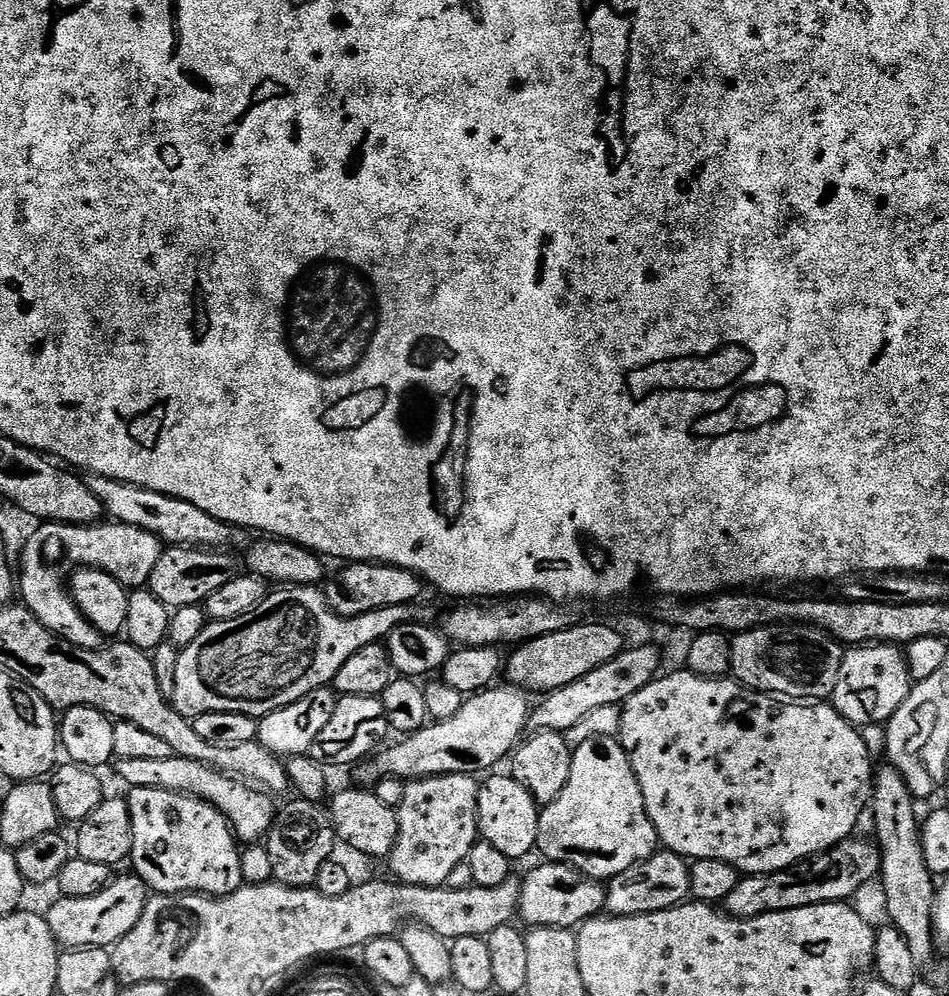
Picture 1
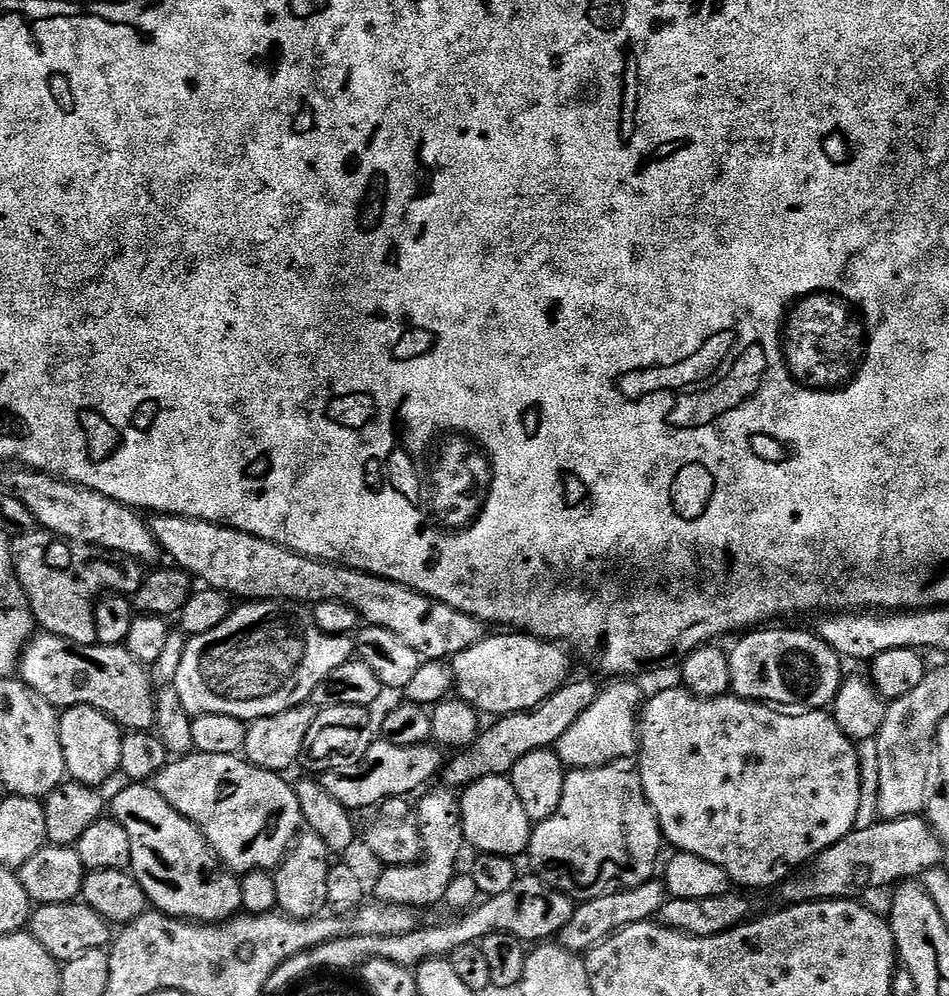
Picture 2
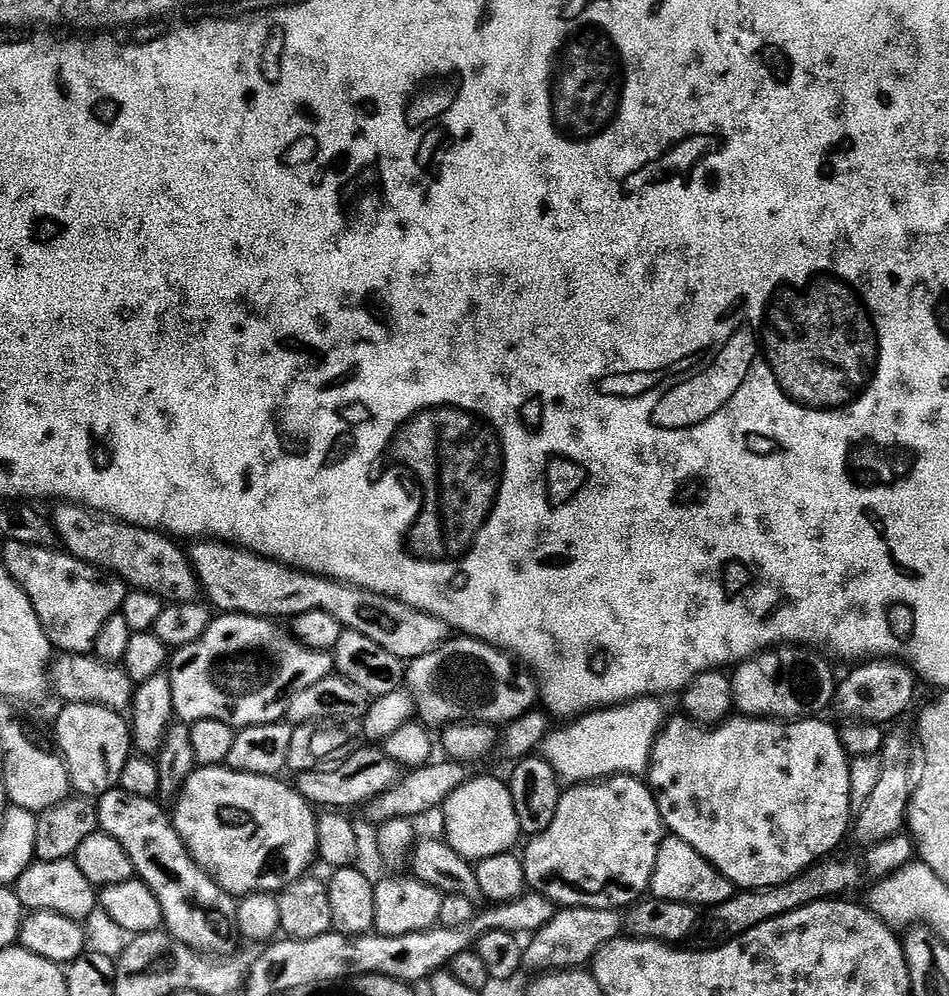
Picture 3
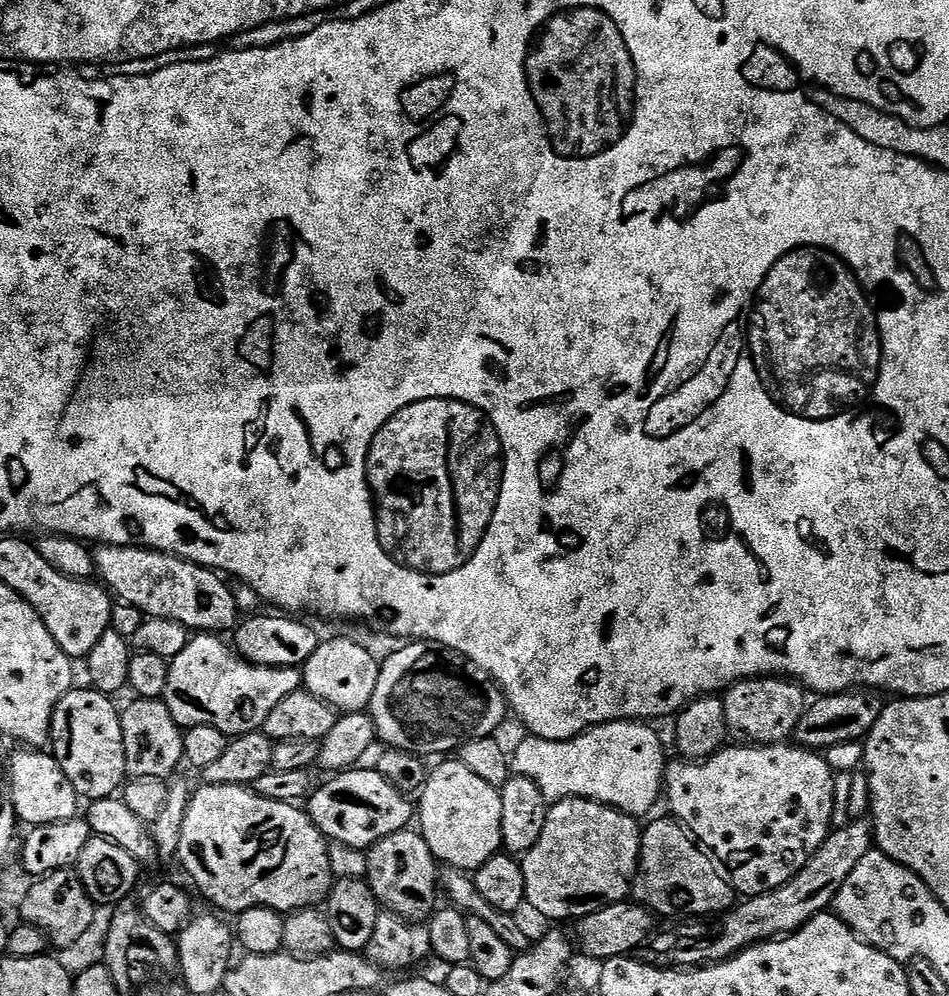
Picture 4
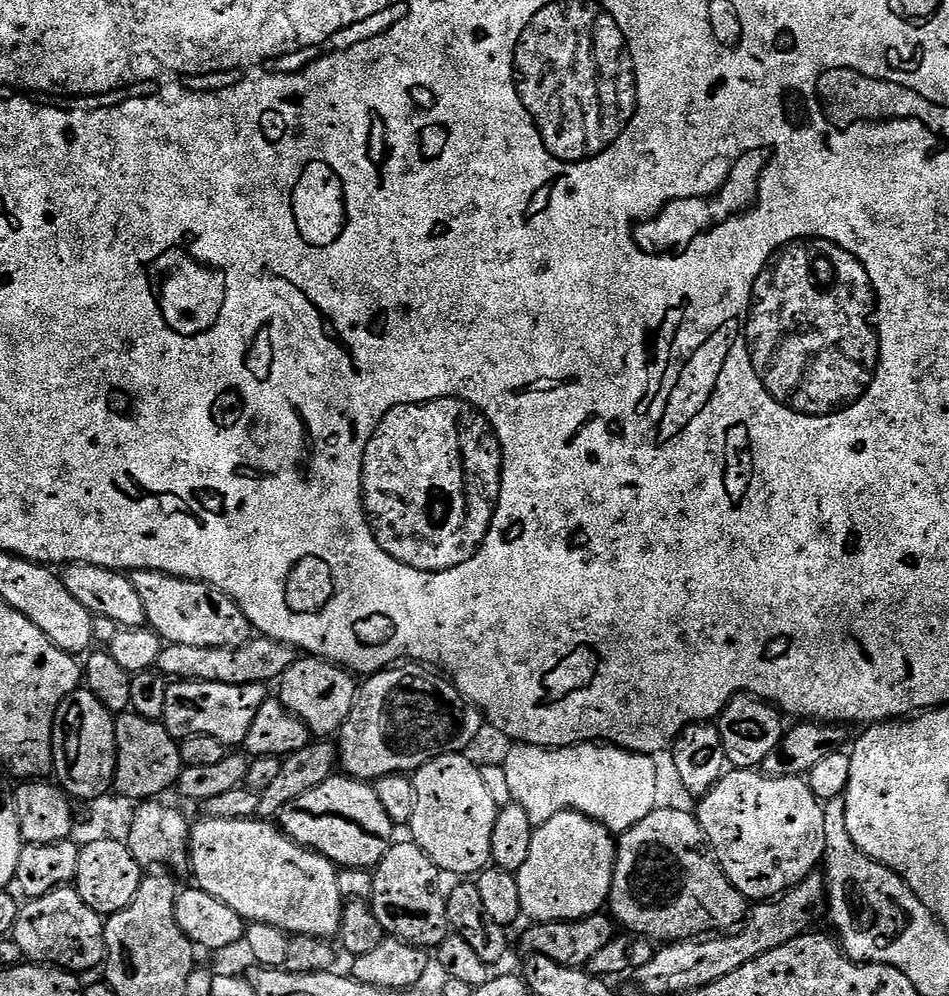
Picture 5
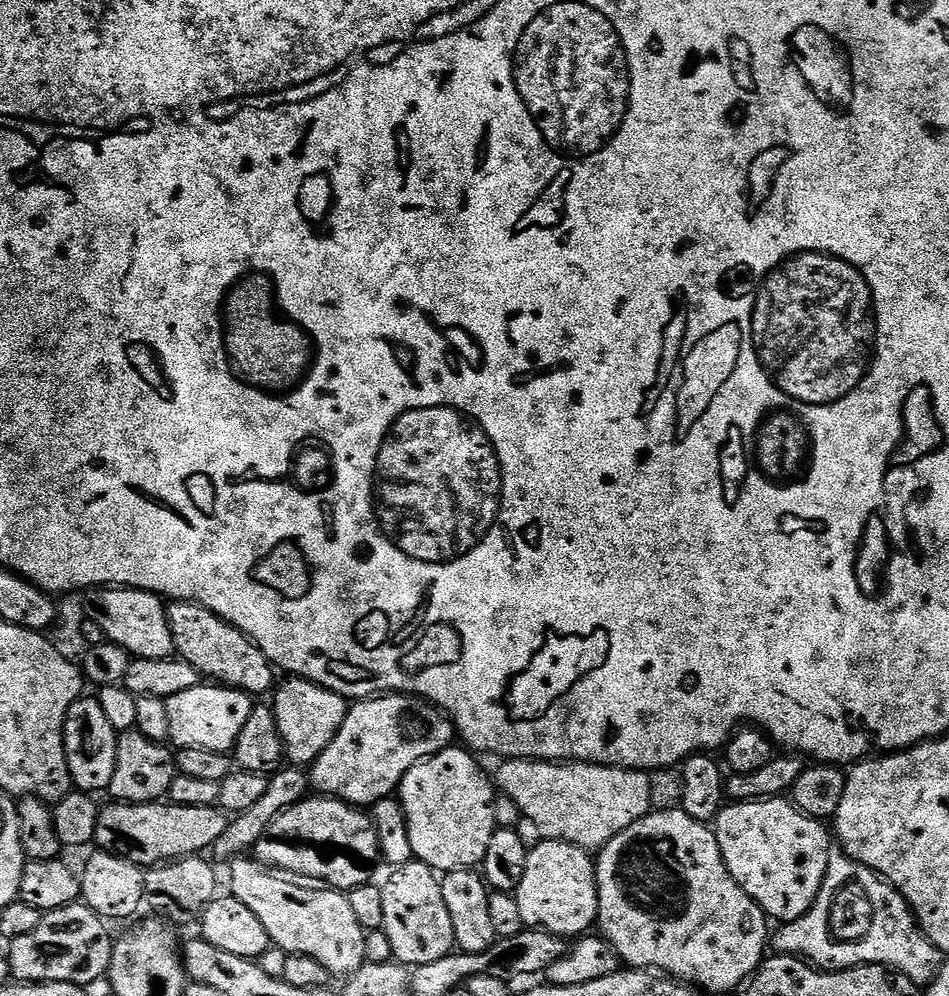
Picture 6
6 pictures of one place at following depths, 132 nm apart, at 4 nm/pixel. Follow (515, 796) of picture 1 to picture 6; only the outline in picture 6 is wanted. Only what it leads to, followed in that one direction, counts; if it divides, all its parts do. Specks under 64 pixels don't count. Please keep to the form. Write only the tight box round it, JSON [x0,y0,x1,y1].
[398,747,497,874]

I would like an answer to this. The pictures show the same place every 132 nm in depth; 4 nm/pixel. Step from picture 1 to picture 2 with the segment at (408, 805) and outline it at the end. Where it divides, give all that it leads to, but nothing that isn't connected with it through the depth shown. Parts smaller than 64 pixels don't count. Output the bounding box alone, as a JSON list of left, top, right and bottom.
[374,786,465,908]

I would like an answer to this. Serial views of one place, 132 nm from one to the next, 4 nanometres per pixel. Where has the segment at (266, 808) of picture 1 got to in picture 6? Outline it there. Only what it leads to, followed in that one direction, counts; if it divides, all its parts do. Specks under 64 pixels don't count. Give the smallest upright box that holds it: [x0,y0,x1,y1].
[231,858,366,978]

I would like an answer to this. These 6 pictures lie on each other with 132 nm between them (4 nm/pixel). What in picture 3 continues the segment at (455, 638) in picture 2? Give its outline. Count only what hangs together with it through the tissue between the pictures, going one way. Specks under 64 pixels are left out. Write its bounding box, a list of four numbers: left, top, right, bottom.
[190,538,450,662]

